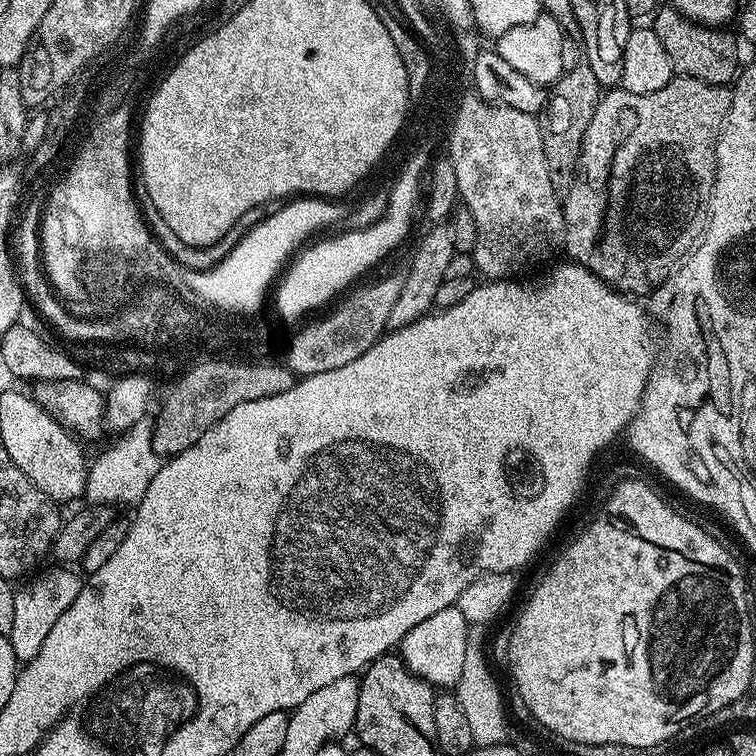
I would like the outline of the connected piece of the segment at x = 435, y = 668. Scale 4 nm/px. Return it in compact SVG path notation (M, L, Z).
M457 605L432 614L430 618L414 626L402 638L398 648L400 657L407 668L420 680L433 687L455 687L462 676L462 667L466 658L466 642L470 625Z

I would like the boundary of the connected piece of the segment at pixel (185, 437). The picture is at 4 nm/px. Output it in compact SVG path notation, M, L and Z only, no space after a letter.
M236 358L201 359L169 390L150 431L151 451L161 458L178 455L194 446L194 442L198 442L198 438L202 438L202 434L206 434L206 430L213 428L219 420L226 418L234 406L282 394L280 380L284 380L284 370L268 372L268 366L248 365Z

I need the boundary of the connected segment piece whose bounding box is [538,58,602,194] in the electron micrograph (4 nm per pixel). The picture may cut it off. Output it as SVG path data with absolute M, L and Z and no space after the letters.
M583 58L577 59L572 69L551 85L544 101L543 110L538 113L542 134L542 154L546 154L546 170L557 193L567 193L576 176L576 161L580 159L580 143L584 141L586 126L594 114L596 104L602 95L602 87L593 71Z

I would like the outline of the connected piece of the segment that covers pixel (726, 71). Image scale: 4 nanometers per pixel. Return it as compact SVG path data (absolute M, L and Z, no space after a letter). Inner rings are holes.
M660 6L651 17L650 26L654 34L658 34L658 42L662 42L666 55L670 57L672 71L677 76L698 78L707 84L731 85L735 81L741 67L740 52L736 49L737 37L724 32L723 27L698 24L686 18L677 8Z

